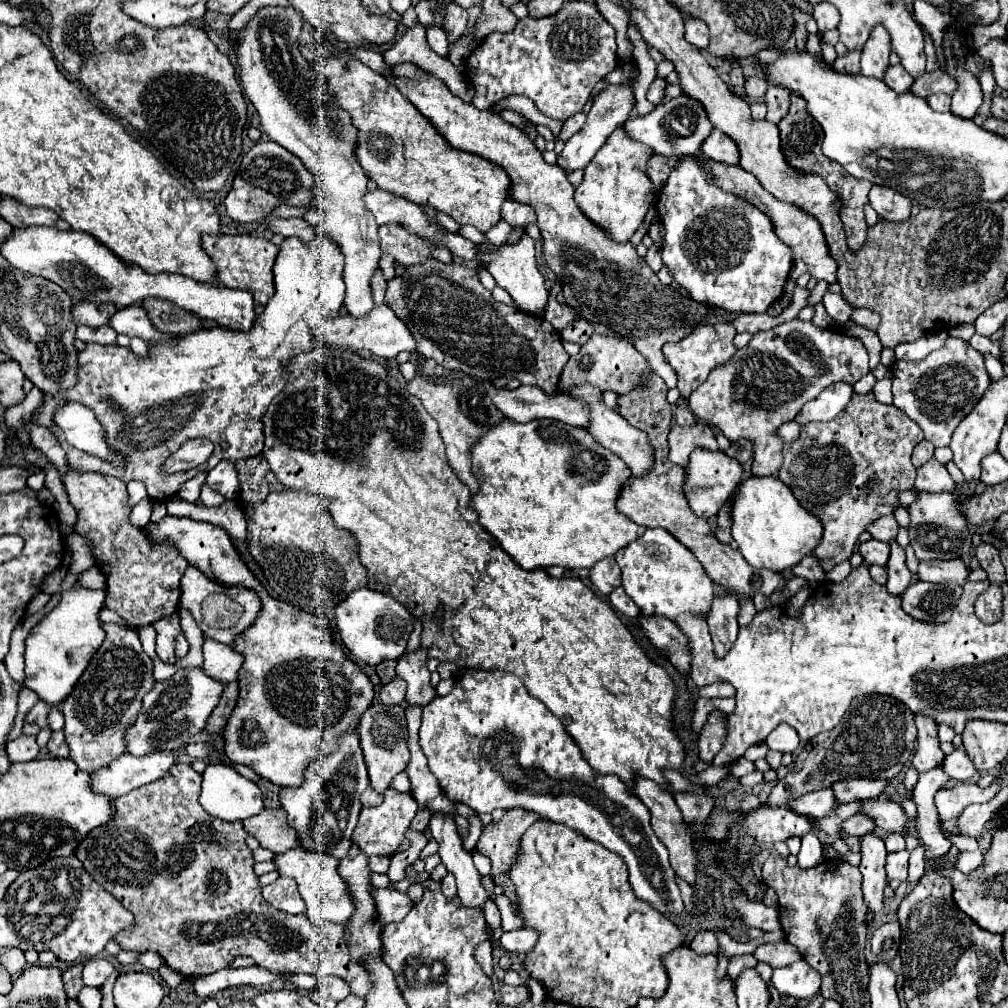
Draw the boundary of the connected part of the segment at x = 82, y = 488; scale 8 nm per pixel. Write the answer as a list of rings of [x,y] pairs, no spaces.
[[[69,469],[63,485],[77,511],[75,531],[91,541],[97,567],[107,579],[105,605],[131,627],[153,625],[175,613],[181,595],[179,581],[189,563],[179,555],[173,543],[157,543],[143,529],[131,525],[131,505],[127,501],[125,483],[115,477],[107,479],[101,473],[77,473]]]

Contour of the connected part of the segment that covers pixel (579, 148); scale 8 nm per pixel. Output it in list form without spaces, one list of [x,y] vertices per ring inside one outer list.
[[[627,81],[625,85],[619,87],[607,87],[605,91],[601,91],[595,97],[595,103],[591,105],[589,113],[587,113],[587,121],[583,123],[583,127],[565,143],[557,163],[561,169],[565,169],[565,173],[577,171],[577,169],[585,169],[587,163],[593,159],[593,155],[603,147],[603,143],[607,141],[607,137],[629,117],[629,113],[633,111],[633,91],[631,91],[633,81]]]

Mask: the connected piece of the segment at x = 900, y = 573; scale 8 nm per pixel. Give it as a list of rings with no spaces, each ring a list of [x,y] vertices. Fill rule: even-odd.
[[[889,541],[889,547],[891,547],[891,557],[885,567],[889,573],[889,579],[887,579],[885,587],[891,595],[901,595],[911,583],[911,573],[905,567],[905,551],[899,547],[899,543]]]

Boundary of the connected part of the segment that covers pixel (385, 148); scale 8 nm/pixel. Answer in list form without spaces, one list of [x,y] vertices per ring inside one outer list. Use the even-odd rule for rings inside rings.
[[[349,51],[323,57],[315,61],[313,67],[325,77],[327,85],[331,85],[335,105],[351,115],[351,123],[359,133],[355,157],[379,189],[423,207],[431,205],[451,215],[459,225],[473,225],[481,233],[489,231],[501,219],[499,209],[501,203],[509,199],[511,181],[499,165],[479,155],[451,149],[415,105],[383,75],[369,69]]]

